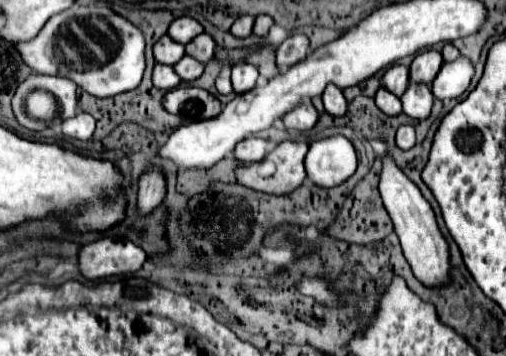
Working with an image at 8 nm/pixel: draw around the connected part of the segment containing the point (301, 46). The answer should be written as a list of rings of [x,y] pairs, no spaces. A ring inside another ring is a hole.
[[[292,34],[276,48],[276,66],[280,68],[280,72],[284,72],[296,62],[304,60],[308,56],[308,50],[310,50],[308,38],[304,34]]]

